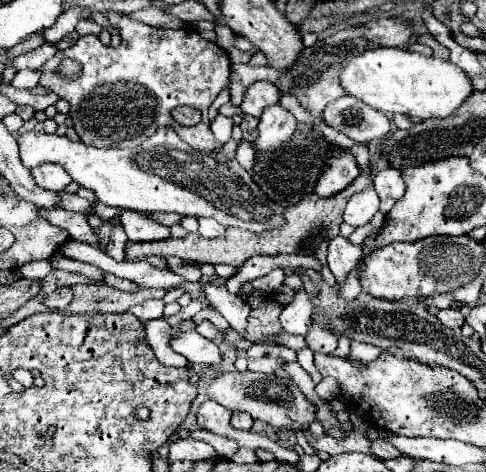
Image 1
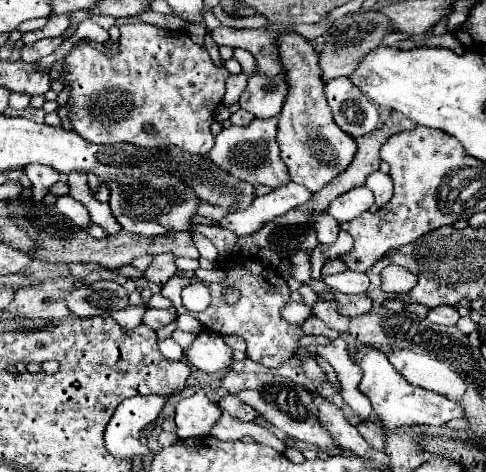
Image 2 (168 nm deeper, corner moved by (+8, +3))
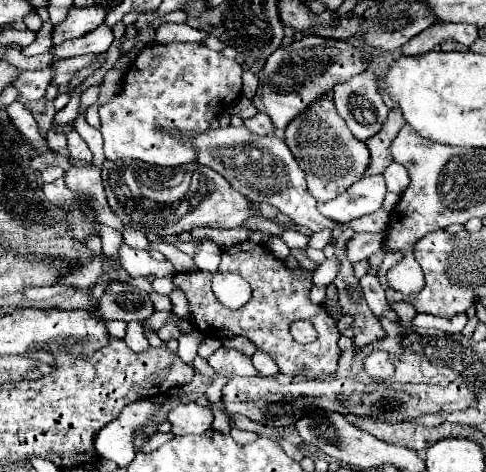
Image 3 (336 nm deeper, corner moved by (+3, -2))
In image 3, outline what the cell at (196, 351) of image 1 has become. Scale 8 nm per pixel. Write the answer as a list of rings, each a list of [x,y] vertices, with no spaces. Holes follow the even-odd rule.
[[[221,346],[219,350],[215,350],[209,360],[207,360],[221,376],[259,376],[259,372],[255,370],[255,366],[251,364],[251,358],[245,356],[241,350],[235,348],[227,348]]]

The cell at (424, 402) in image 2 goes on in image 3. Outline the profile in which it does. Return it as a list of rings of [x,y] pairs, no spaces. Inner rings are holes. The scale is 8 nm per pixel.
[[[373,350],[369,356],[365,356],[365,370],[371,376],[371,380],[387,380],[393,376],[393,362],[387,352],[383,350]]]

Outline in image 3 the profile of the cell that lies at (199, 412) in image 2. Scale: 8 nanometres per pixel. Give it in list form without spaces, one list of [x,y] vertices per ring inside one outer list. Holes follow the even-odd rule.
[[[185,402],[185,404],[177,404],[169,412],[167,420],[169,420],[171,432],[175,436],[203,434],[213,424],[213,412],[209,408],[197,406],[195,402]]]

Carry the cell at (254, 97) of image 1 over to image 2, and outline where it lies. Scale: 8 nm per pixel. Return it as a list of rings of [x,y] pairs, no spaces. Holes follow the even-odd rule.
[[[254,75],[248,79],[248,85],[244,93],[240,95],[240,107],[254,117],[272,117],[278,115],[282,109],[282,101],[286,97],[286,81],[284,75],[278,75],[274,79]]]

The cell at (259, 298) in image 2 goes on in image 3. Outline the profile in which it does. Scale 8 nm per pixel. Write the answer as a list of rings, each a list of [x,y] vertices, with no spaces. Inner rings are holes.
[[[239,242],[221,250],[221,264],[219,272],[237,272],[251,284],[251,300],[241,306],[239,310],[225,308],[211,290],[211,272],[197,270],[197,272],[177,272],[173,282],[181,288],[189,300],[191,318],[197,330],[211,338],[231,338],[233,334],[249,338],[259,350],[265,350],[279,366],[279,370],[287,376],[305,376],[305,378],[323,378],[331,376],[337,370],[339,360],[339,346],[337,338],[339,332],[335,328],[335,320],[327,314],[325,306],[311,304],[309,290],[311,290],[311,274],[305,280],[293,276],[289,266],[275,258],[263,244],[255,242]],[[293,320],[311,320],[319,338],[311,344],[299,344],[289,334],[289,324]]]

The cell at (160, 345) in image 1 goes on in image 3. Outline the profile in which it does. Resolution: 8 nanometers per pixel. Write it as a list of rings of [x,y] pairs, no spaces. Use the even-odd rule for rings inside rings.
[[[173,316],[173,318],[171,318],[171,322],[169,322],[167,326],[163,326],[163,328],[157,332],[157,334],[159,334],[159,338],[161,338],[161,340],[165,340],[165,342],[167,342],[167,340],[171,340],[171,338],[175,338],[175,340],[177,340],[177,338],[181,336],[181,330],[177,328],[177,322],[179,322],[179,318],[177,318],[177,316]]]

